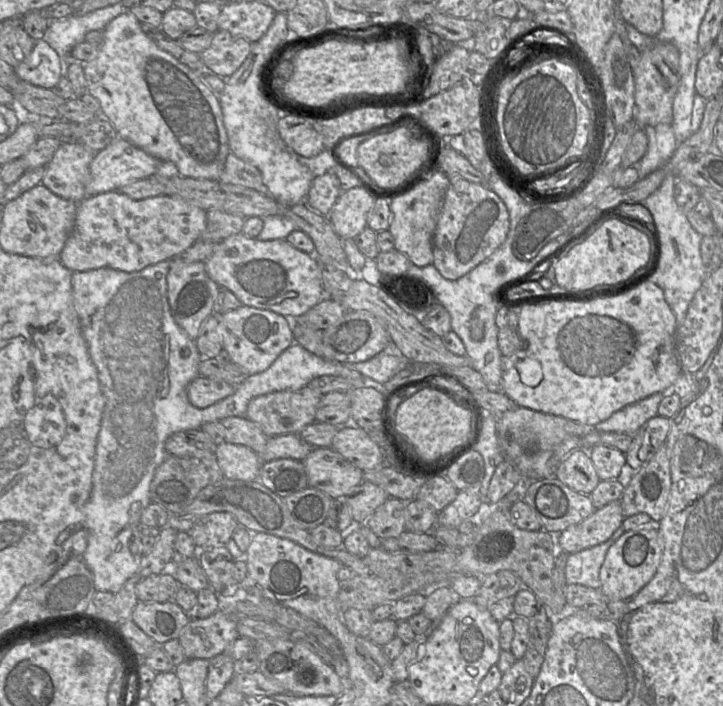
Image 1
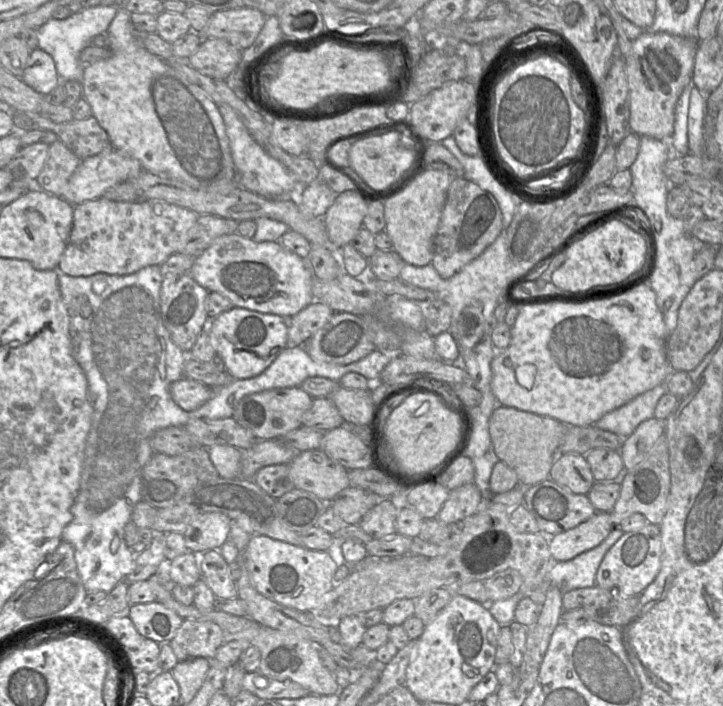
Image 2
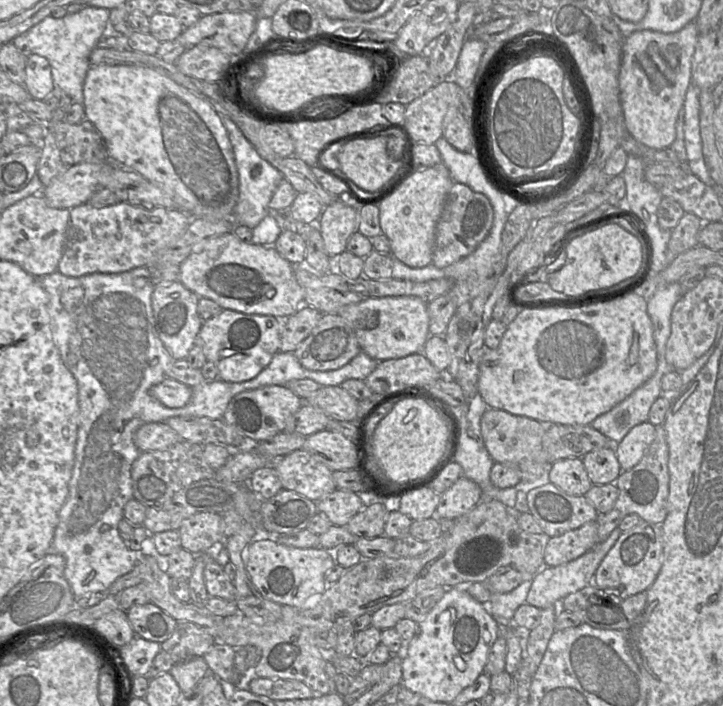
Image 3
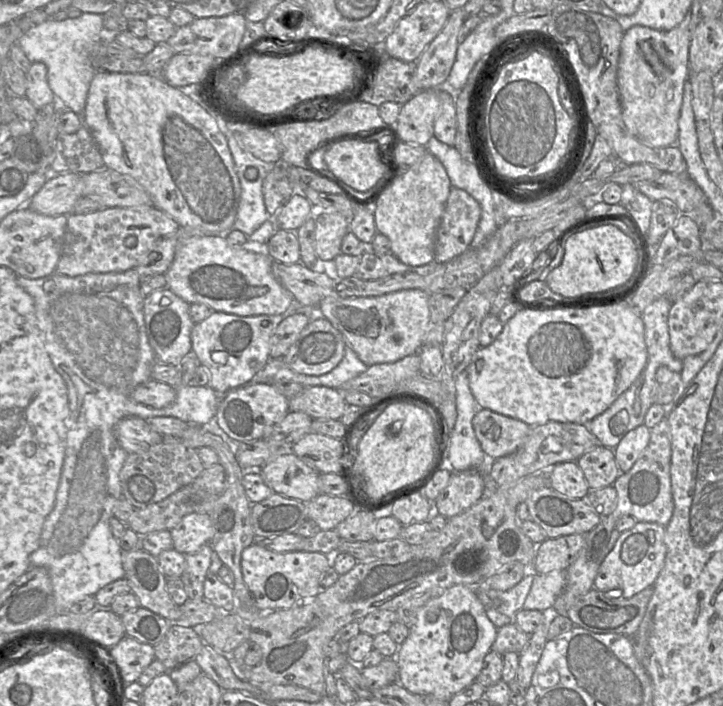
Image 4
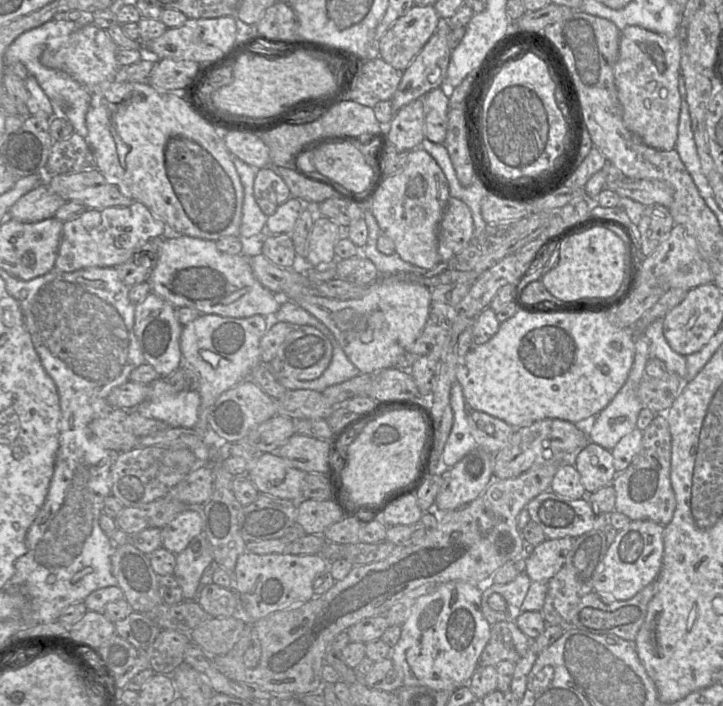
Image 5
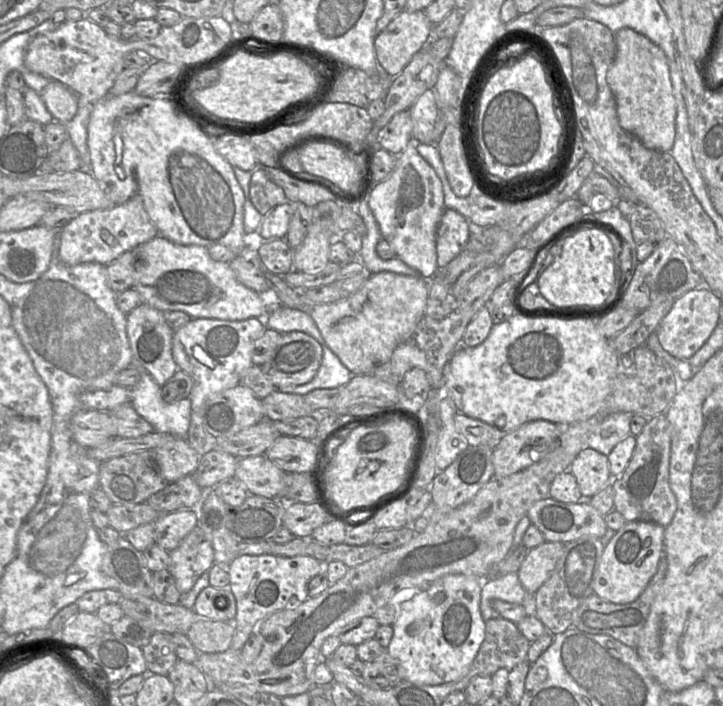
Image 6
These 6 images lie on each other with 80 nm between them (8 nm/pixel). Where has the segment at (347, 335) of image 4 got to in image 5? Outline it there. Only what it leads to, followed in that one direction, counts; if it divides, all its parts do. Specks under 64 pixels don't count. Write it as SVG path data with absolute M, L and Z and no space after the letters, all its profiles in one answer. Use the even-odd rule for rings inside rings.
M381 276L372 284L370 292L356 299L336 300L320 295L303 295L291 300L329 329L329 338L342 347L360 373L398 367L420 336L431 308L431 289L424 285L389 280L387 276Z

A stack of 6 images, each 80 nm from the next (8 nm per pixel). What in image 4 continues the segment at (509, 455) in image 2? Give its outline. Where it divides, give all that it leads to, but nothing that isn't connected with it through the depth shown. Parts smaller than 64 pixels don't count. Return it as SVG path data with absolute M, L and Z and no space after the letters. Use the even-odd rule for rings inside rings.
M488 409L474 416L472 426L482 450L493 459L514 453L531 431L526 423Z

